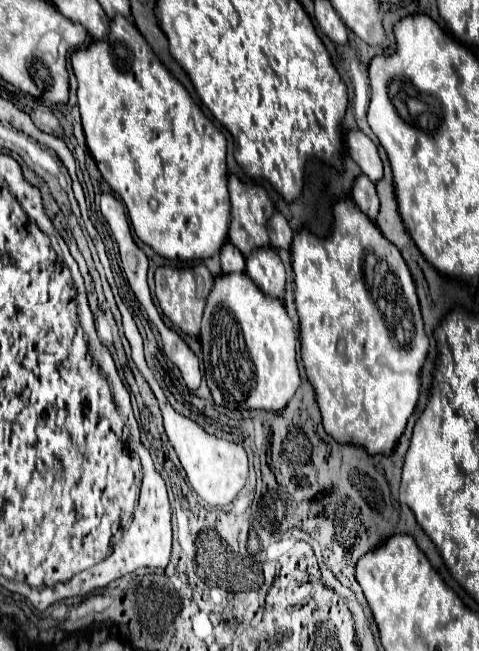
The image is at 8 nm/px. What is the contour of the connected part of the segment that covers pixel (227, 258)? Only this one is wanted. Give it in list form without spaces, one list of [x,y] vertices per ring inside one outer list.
[[[226,242],[220,250],[220,262],[222,262],[222,272],[244,272],[244,256],[232,242]]]

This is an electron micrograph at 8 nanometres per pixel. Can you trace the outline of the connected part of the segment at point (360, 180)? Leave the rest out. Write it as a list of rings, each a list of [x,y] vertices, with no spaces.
[[[360,174],[356,180],[354,180],[354,186],[352,186],[352,198],[356,202],[356,206],[360,206],[360,210],[364,214],[368,214],[368,218],[376,220],[376,214],[378,214],[378,196],[376,196],[376,188],[374,188],[374,182]]]

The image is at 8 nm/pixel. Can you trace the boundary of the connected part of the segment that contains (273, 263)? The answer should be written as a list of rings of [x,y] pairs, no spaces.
[[[256,248],[246,258],[246,274],[254,280],[254,284],[266,294],[280,298],[284,296],[284,264],[274,248]]]

